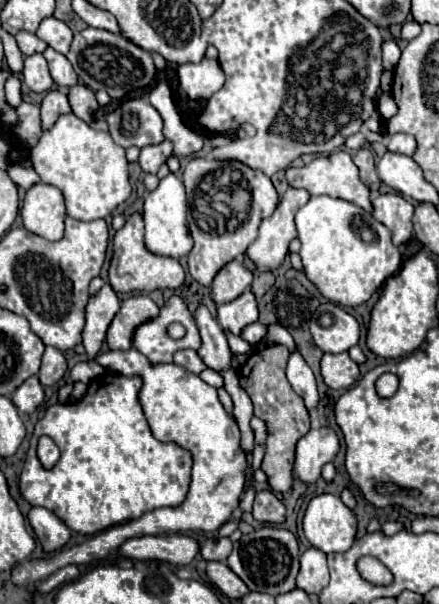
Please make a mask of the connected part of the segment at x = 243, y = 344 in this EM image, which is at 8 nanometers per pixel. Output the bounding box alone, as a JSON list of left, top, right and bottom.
[227,333,251,355]

